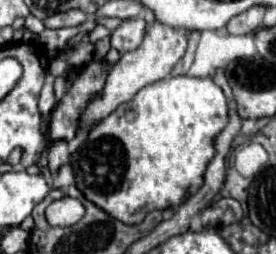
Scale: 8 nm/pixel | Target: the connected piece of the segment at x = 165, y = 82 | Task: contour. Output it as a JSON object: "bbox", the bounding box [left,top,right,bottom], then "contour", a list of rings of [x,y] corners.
{"bbox":[71,75,227,225],"contour":[[[177,75],[177,77],[169,77],[169,79],[161,79],[161,81],[155,81],[147,87],[143,87],[131,101],[119,105],[111,115],[107,115],[97,127],[91,129],[87,141],[83,143],[83,147],[71,157],[73,161],[73,169],[75,169],[75,185],[77,189],[89,199],[93,201],[97,207],[101,207],[103,211],[107,211],[111,217],[127,223],[127,225],[135,225],[135,223],[141,223],[143,217],[153,211],[153,209],[167,209],[167,207],[179,207],[187,195],[191,195],[193,191],[197,191],[203,183],[203,171],[207,167],[207,163],[211,161],[213,157],[213,137],[227,125],[227,99],[221,91],[219,85],[215,85],[215,81],[211,77],[189,77],[189,75]]]}

